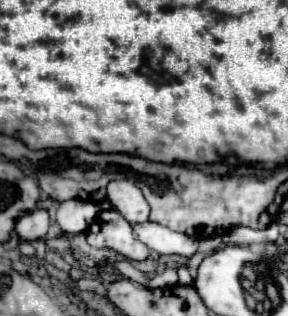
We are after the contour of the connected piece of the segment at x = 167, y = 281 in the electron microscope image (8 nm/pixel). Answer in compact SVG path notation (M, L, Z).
M165 269L163 273L155 275L153 279L149 279L149 287L175 287L177 285L177 273L175 269Z

